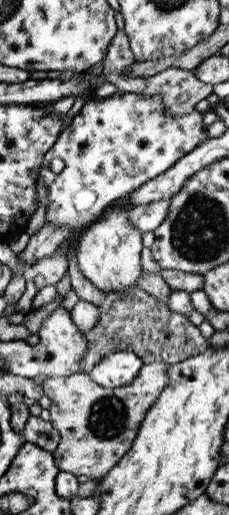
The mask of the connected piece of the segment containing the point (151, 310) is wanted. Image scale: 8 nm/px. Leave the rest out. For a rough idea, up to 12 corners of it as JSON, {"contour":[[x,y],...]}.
{"contour":[[68,259],[71,288],[97,305],[88,374],[106,355],[173,365],[207,348],[188,316],[137,284],[102,292]]}

